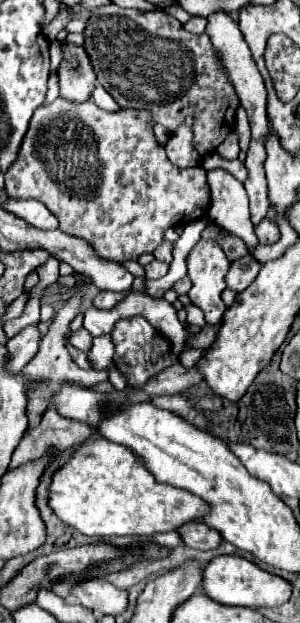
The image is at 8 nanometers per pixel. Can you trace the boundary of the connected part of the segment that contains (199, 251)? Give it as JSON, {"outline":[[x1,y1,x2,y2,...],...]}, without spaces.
{"outline":[[199,241,187,257,187,275,193,283,189,289,189,299,205,313,207,325,217,325,225,303,221,301,221,291,225,285,225,275,229,271,229,261,217,241]]}

